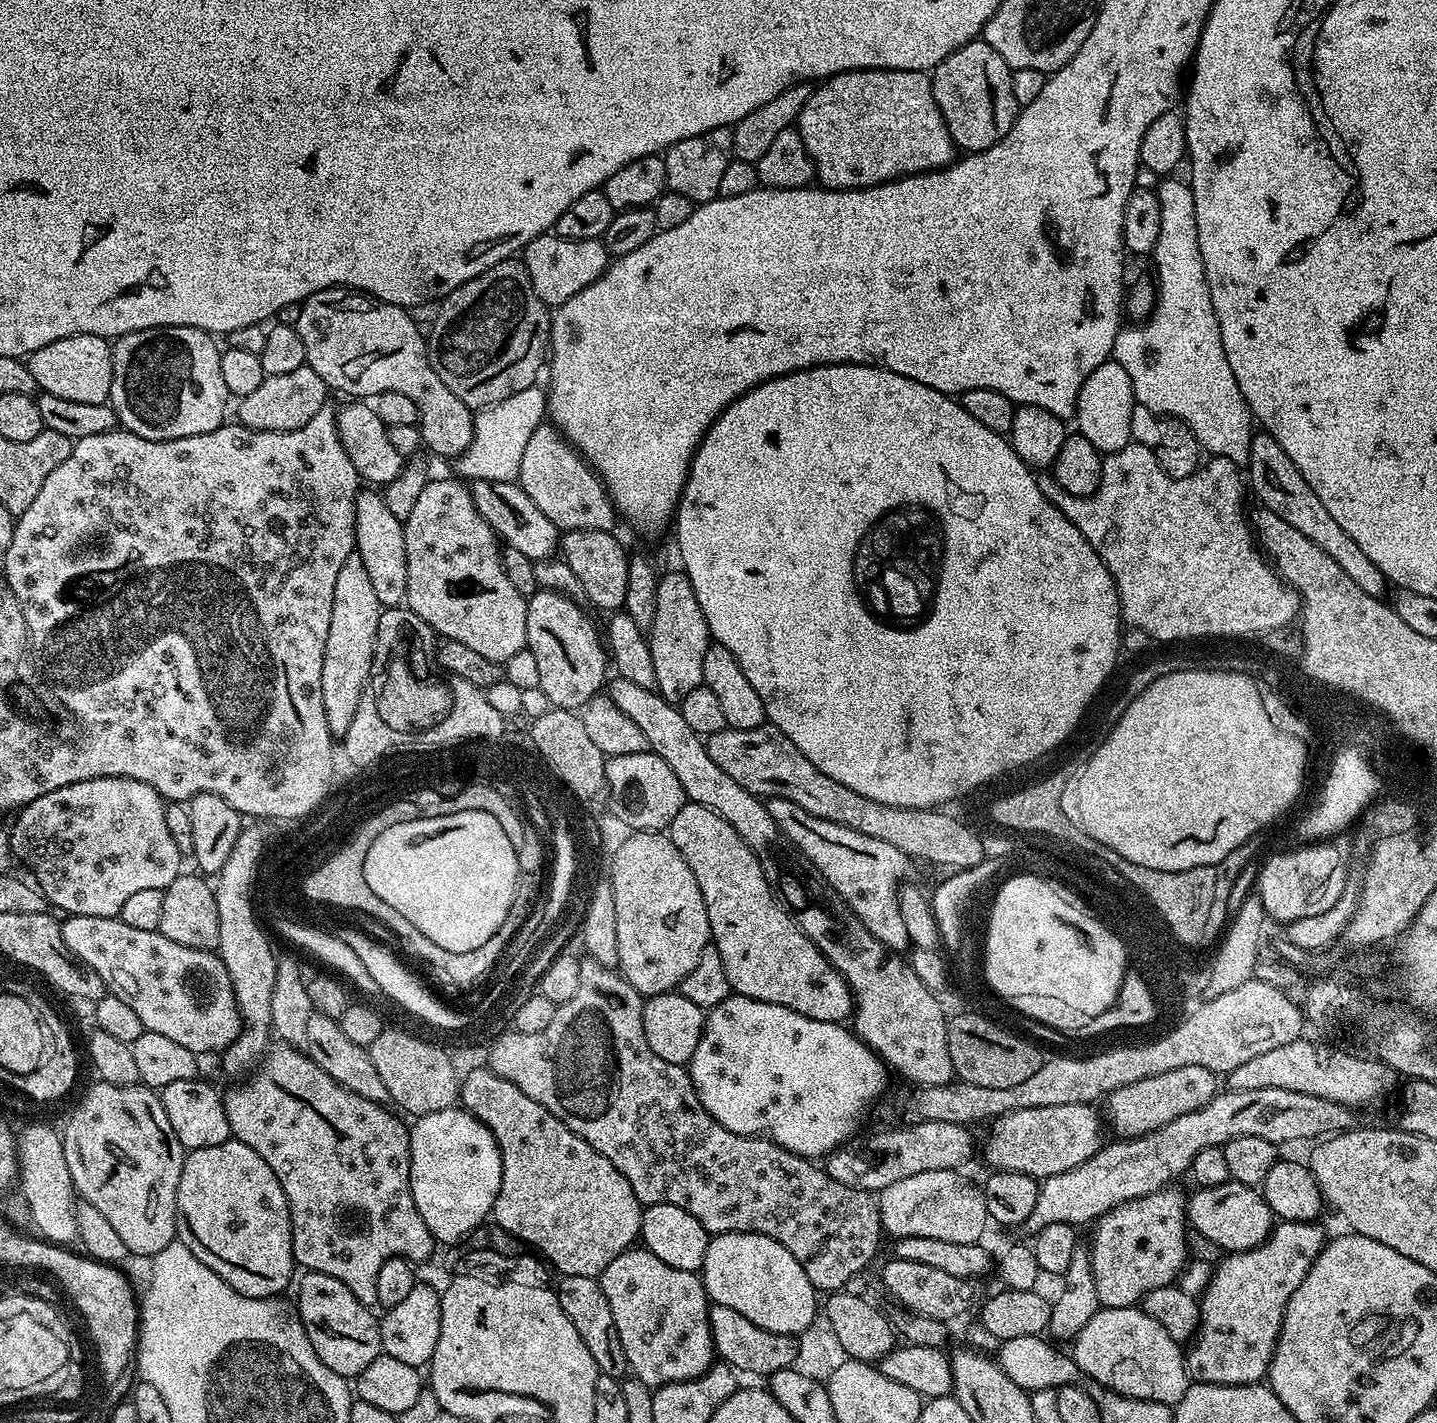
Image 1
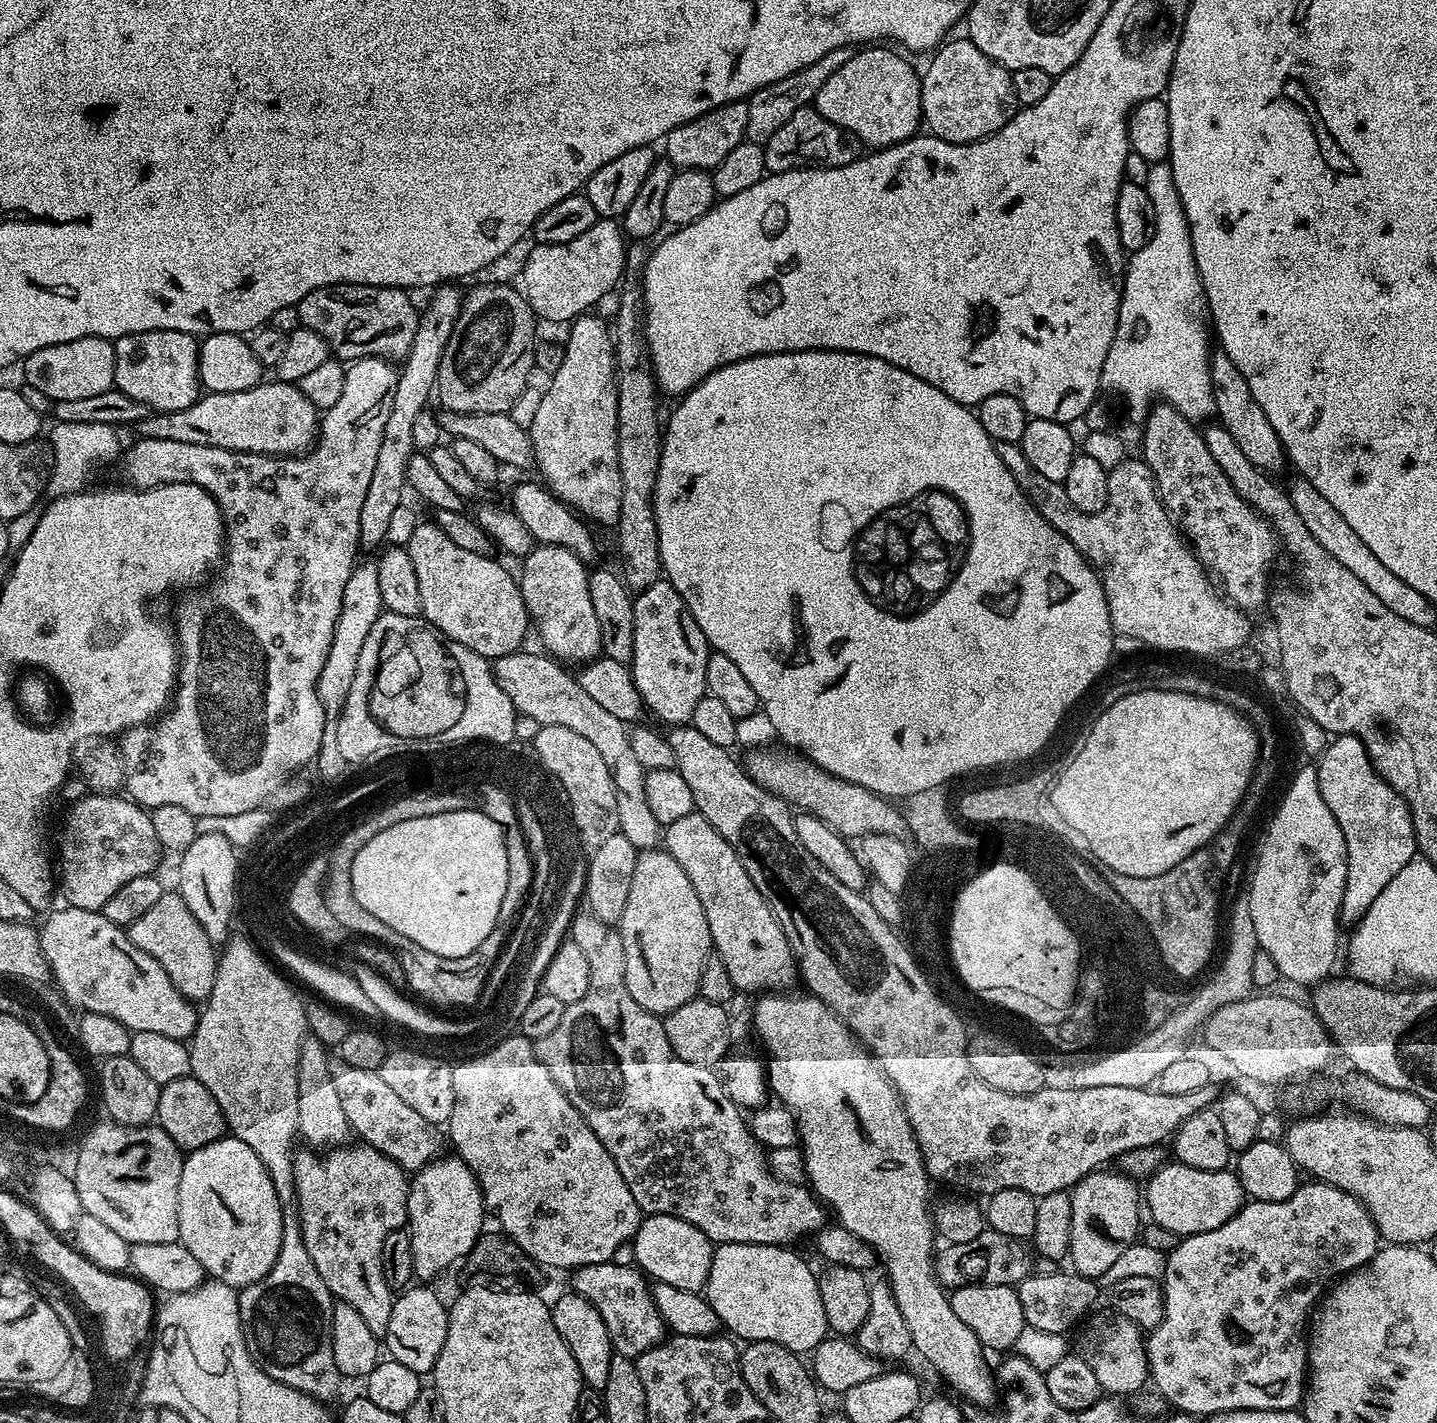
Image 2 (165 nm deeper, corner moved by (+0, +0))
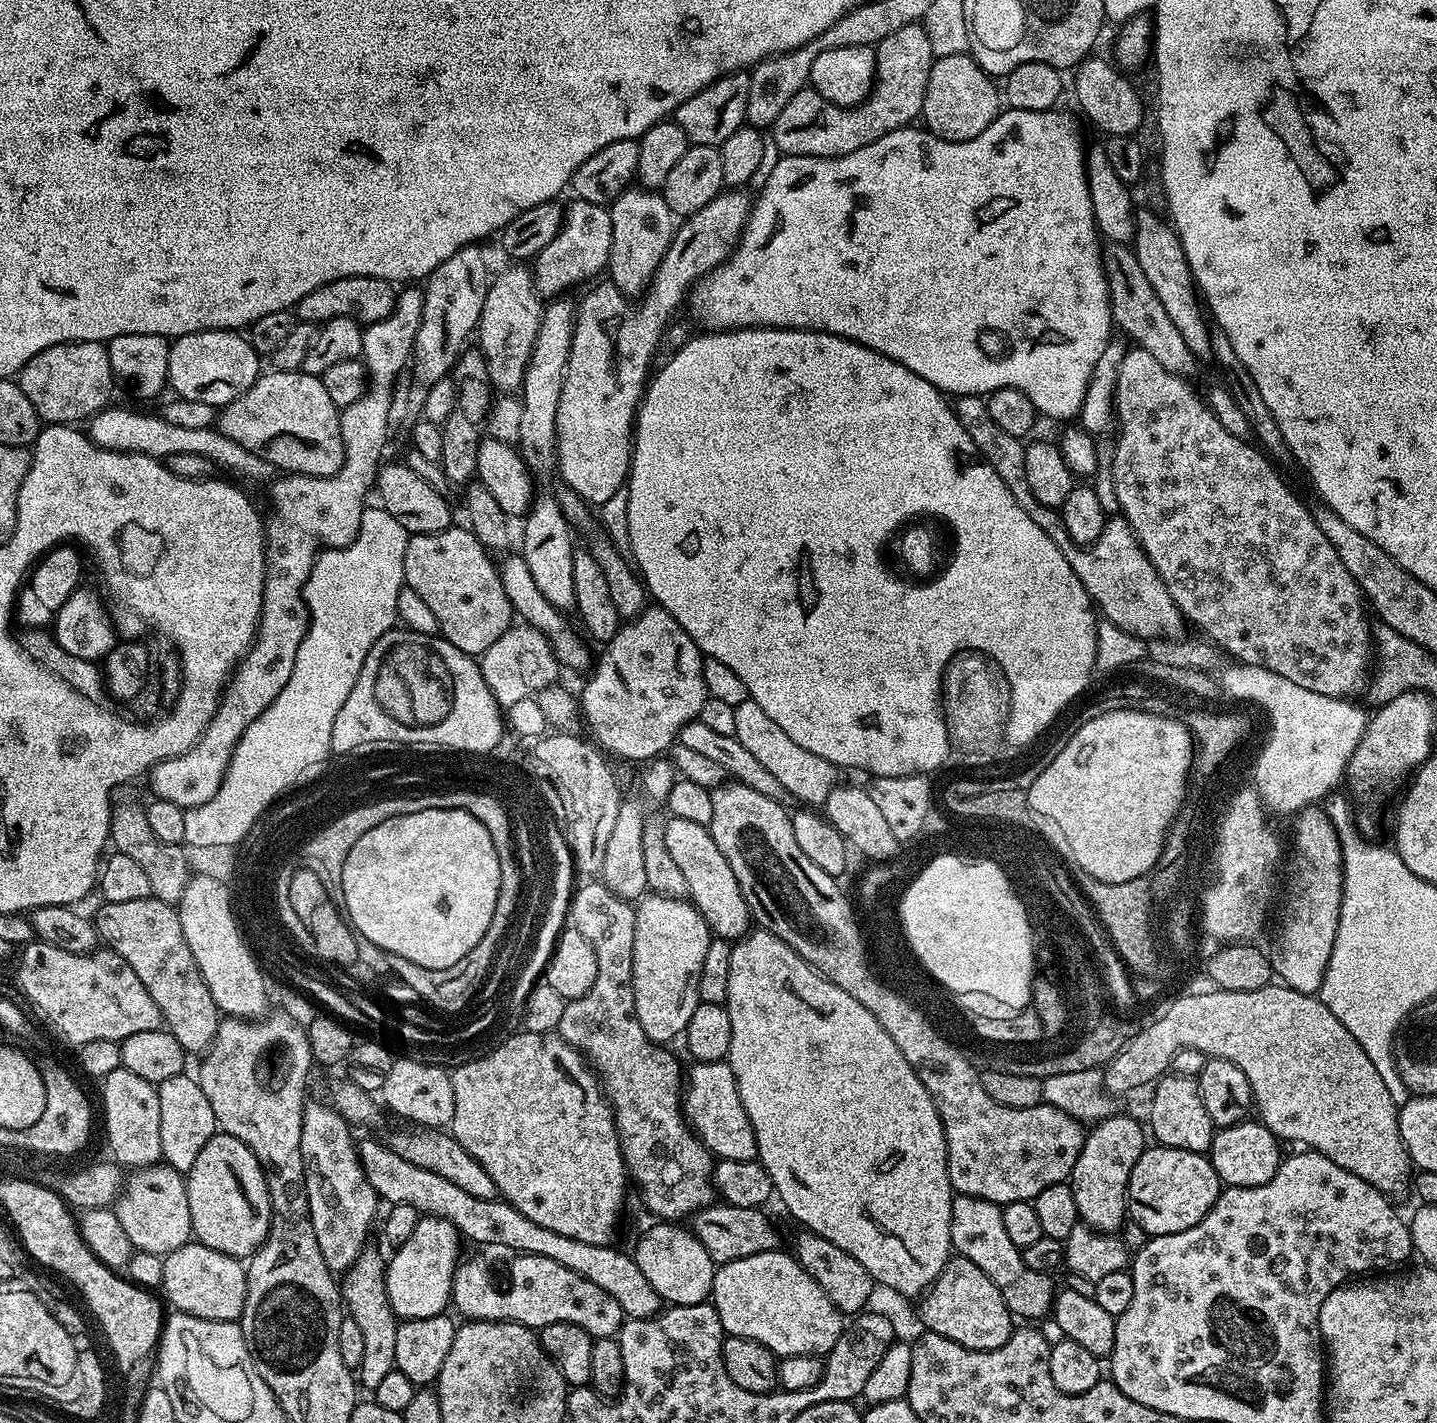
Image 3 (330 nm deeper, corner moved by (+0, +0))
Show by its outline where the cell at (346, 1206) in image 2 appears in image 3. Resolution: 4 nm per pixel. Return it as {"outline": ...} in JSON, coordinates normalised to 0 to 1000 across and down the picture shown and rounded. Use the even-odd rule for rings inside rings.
{"outline":[[[254,878],[246,886],[244,891],[238,897],[238,916],[241,924],[252,935],[253,951],[249,962],[249,970],[256,977],[261,977],[269,968],[269,966],[274,963],[276,960],[275,946],[277,941],[277,926],[271,918],[271,912],[269,909],[268,883],[262,880]]]}

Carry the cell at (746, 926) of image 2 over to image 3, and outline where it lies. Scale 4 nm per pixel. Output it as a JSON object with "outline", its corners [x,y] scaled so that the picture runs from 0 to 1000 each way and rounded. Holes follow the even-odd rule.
{"outline":[[[468,573],[466,577],[462,579],[463,597],[466,597],[475,617],[477,617],[478,632],[484,636],[499,658],[507,662],[514,661],[521,654],[522,639],[514,623],[514,617],[511,617],[511,611],[508,611],[508,606],[505,606],[505,600],[500,597],[491,580],[471,573]]]}

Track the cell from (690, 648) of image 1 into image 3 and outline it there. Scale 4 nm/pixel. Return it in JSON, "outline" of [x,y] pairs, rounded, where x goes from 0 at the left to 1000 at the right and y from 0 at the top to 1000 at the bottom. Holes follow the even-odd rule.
{"outline":[[[459,426],[449,427],[443,435],[432,438],[431,442],[426,450],[422,450],[421,455],[423,456],[418,461],[417,459],[411,470],[412,476],[407,479],[406,484],[402,486],[406,508],[409,508],[413,517],[411,519],[424,532],[432,531],[434,534],[453,535],[471,522],[475,510],[486,504],[493,490],[491,479],[489,476],[491,462],[483,448],[480,448],[480,446],[472,440],[470,435]]]}

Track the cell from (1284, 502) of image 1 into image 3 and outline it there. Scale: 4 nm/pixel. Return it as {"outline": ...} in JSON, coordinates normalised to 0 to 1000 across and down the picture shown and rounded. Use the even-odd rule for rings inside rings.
{"outline":[[[795,145],[791,145],[791,164],[786,174],[792,181],[792,187],[795,187],[795,190],[800,197],[800,201],[803,201],[803,207],[806,207],[806,212],[809,212],[811,221],[814,221],[814,226],[817,226],[817,229],[820,229],[820,235],[823,235],[823,240],[825,240],[825,243],[831,249],[843,248],[842,228],[839,224],[836,209],[834,207],[834,203],[830,196],[830,191],[827,189],[823,170],[818,165],[818,160],[809,151],[808,152]]]}

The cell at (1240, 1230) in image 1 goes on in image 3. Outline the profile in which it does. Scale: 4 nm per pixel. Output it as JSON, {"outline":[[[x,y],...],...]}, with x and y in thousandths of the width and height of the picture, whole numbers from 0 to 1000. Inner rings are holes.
{"outline":[[[799,805],[789,817],[785,831],[785,851],[786,857],[795,862],[800,869],[820,867],[834,862],[836,856],[848,842],[850,833],[843,814],[839,810]]]}

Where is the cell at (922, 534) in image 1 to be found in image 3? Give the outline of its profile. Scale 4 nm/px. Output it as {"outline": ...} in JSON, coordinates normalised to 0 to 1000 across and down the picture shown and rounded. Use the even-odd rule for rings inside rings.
{"outline":[[[648,358],[635,360],[612,379],[612,396],[615,396],[615,402],[621,408],[626,408],[632,413],[646,413],[646,410],[651,410],[651,408],[660,405],[660,399],[665,394],[665,382],[668,382],[668,377],[665,377],[665,371],[662,371],[660,363],[651,363]]]}

